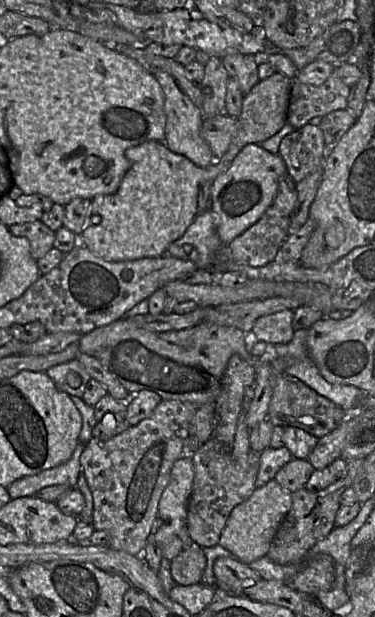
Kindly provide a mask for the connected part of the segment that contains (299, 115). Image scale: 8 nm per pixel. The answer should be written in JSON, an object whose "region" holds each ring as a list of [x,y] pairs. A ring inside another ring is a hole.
{"region":[[[336,67],[330,77],[319,86],[292,80],[287,122],[298,129],[314,117],[347,109],[349,94],[350,87],[340,79]]]}

